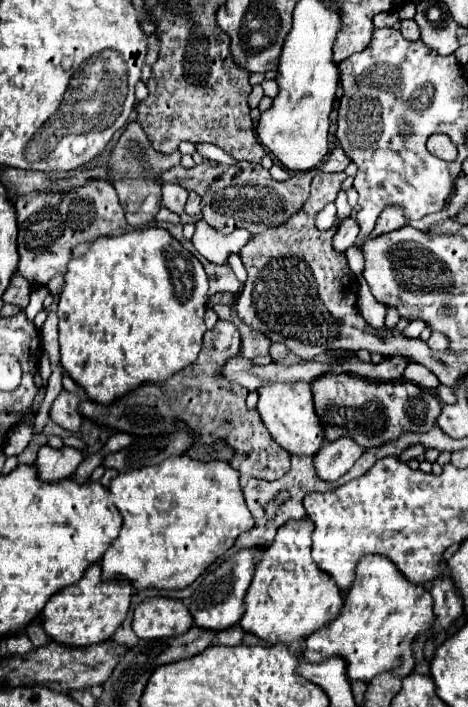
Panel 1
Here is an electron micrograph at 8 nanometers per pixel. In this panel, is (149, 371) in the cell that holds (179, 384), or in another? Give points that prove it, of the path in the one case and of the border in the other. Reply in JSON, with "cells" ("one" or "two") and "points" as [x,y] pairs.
{"cells":"two","points":[[120,398],[133,392],[133,390],[136,390],[143,384],[168,380],[177,372],[194,364],[201,351]]}

